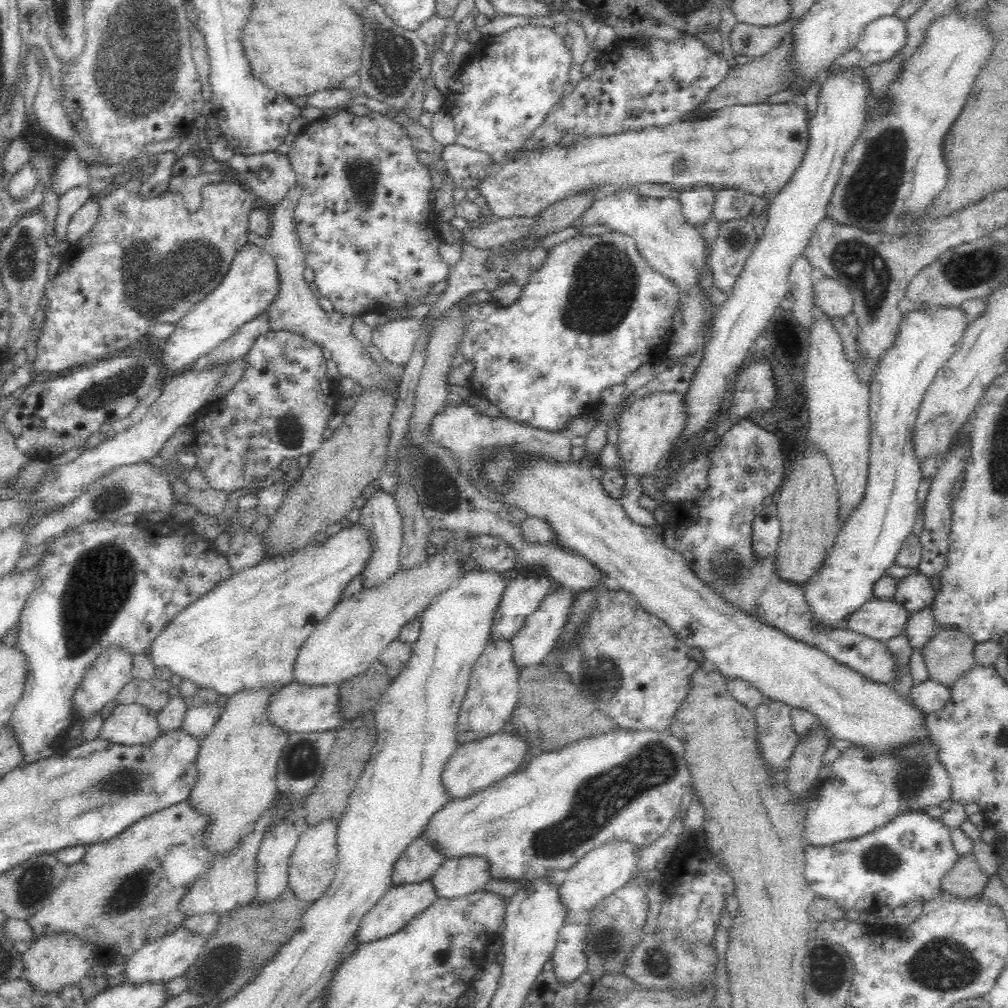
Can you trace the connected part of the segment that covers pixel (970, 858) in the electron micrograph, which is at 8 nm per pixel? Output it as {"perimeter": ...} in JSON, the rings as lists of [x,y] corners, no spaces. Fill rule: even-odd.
{"perimeter":[[[967,854],[961,856],[951,872],[943,878],[941,887],[958,898],[977,898],[982,896],[992,876],[983,870],[974,854]]]}

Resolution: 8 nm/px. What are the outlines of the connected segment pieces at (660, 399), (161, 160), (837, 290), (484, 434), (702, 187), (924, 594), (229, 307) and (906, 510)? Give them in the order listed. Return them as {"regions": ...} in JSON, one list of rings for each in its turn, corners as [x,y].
{"regions":[[[[650,390],[646,394],[637,395],[618,415],[619,442],[616,448],[626,468],[640,476],[654,471],[670,444],[678,440],[687,427],[690,417],[687,393],[682,390]]],[[[175,151],[160,152],[157,158],[156,170],[151,177],[140,184],[138,197],[144,199],[158,198],[169,190],[169,181],[172,178],[172,167],[175,163]]],[[[825,276],[814,285],[814,289],[815,298],[820,300],[820,307],[832,318],[852,315],[853,296],[844,284]]],[[[463,400],[463,403],[456,404],[456,406],[446,402],[442,410],[439,410],[433,418],[431,431],[434,442],[450,450],[461,462],[468,462],[469,455],[474,454],[478,446],[486,446],[492,442],[515,443],[515,446],[528,448],[528,451],[542,451],[544,455],[550,455],[559,462],[571,462],[572,458],[571,435],[565,431],[553,433],[522,425],[512,419],[505,419],[503,416],[488,417],[482,414],[470,400]]],[[[697,183],[679,190],[679,202],[688,222],[703,224],[712,215],[717,190],[714,183]]],[[[920,572],[917,575],[904,577],[893,596],[896,602],[902,604],[912,614],[929,607],[934,597],[935,592],[930,578]]],[[[250,243],[241,249],[223,281],[206,298],[199,300],[175,326],[175,330],[171,335],[160,343],[163,364],[169,374],[179,373],[182,369],[186,369],[204,354],[208,354],[210,350],[214,350],[216,346],[222,344],[228,337],[236,334],[240,326],[247,325],[248,322],[256,320],[256,317],[263,316],[275,304],[276,297],[279,296],[281,289],[281,282],[279,281],[276,259],[268,253],[267,249],[255,247]]],[[[905,307],[905,318],[902,323],[902,330],[900,331],[901,335],[898,337],[899,341],[892,346],[892,348],[889,348],[888,352],[883,356],[879,369],[873,378],[872,384],[868,388],[871,396],[869,412],[871,422],[869,437],[871,446],[869,449],[869,477],[863,501],[857,506],[857,509],[852,512],[851,516],[848,517],[846,524],[839,529],[839,533],[837,534],[830,550],[824,554],[824,558],[822,558],[820,564],[816,566],[816,572],[814,572],[810,578],[805,579],[802,583],[804,598],[806,600],[806,605],[808,605],[809,628],[816,629],[816,633],[826,633],[828,629],[843,628],[843,626],[847,625],[847,622],[851,620],[851,614],[854,614],[863,604],[866,604],[866,602],[873,599],[875,596],[875,586],[877,582],[884,576],[884,574],[886,574],[886,570],[888,570],[888,568],[890,568],[890,566],[892,566],[895,562],[900,544],[902,544],[902,542],[904,542],[904,538],[912,532],[915,513],[918,509],[916,502],[916,500],[918,500],[916,497],[916,490],[918,490],[918,485],[924,477],[923,467],[921,466],[922,458],[920,458],[920,450],[916,447],[915,441],[916,421],[925,392],[932,384],[938,368],[942,366],[942,362],[944,362],[944,360],[952,354],[952,350],[956,350],[956,342],[959,341],[960,334],[962,334],[962,330],[964,330],[964,326],[966,326],[966,324],[968,324],[968,320],[963,317],[963,314],[959,309],[954,310],[954,308],[947,308],[946,310],[940,310],[938,314],[910,314]]]]}

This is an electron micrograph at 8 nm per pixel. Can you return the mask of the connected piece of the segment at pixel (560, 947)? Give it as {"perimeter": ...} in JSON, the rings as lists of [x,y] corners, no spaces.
{"perimeter":[[[573,920],[564,926],[557,938],[550,969],[554,979],[560,984],[575,981],[583,973],[586,962],[582,953],[584,932],[584,922]]]}

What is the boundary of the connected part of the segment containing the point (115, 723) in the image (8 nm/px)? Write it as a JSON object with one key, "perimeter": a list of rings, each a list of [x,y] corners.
{"perimeter":[[[136,702],[118,703],[110,716],[106,716],[99,737],[130,746],[150,742],[161,732],[157,718],[149,712],[148,707]]]}

